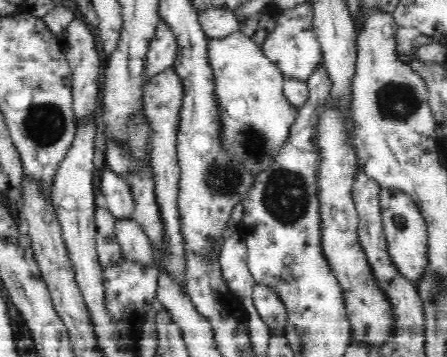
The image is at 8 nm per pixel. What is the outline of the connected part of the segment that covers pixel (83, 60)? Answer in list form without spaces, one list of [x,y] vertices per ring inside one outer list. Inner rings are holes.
[[[76,16],[64,29],[63,35],[59,40],[60,46],[73,69],[74,113],[77,117],[87,117],[90,113],[95,113],[97,95],[100,91],[98,69],[101,57],[97,54],[98,43],[93,38],[93,31],[89,29],[89,25]]]

